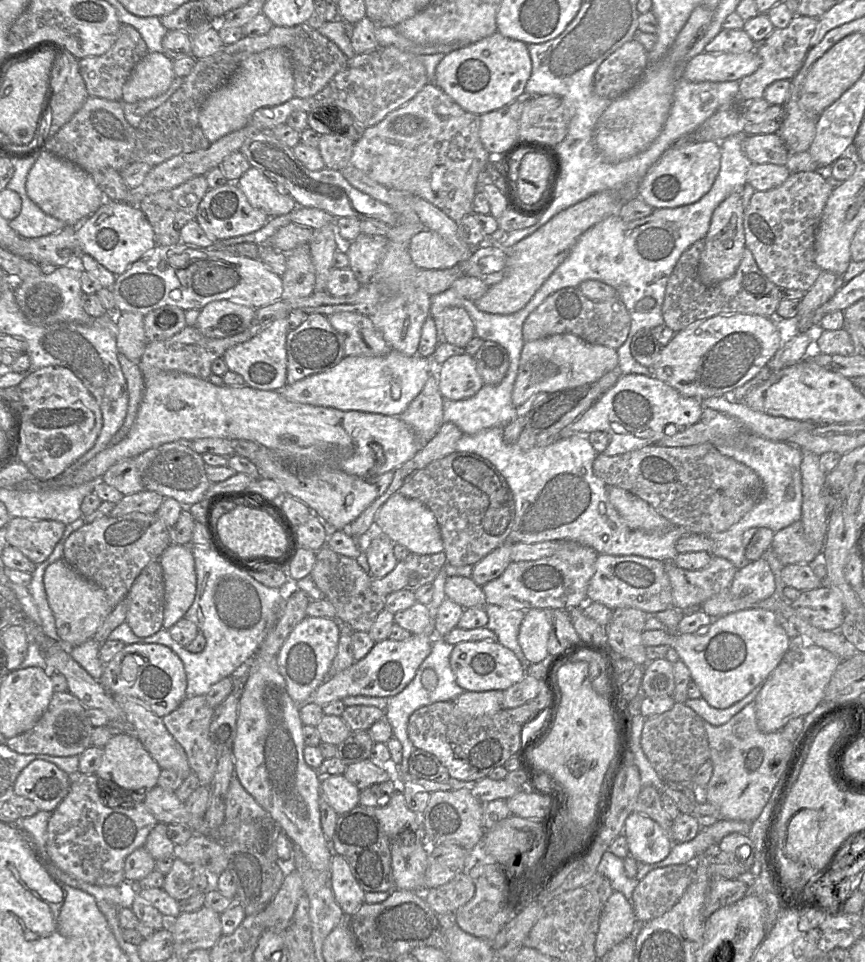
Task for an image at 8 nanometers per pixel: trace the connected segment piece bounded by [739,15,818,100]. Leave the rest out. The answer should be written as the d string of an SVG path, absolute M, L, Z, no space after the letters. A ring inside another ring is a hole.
M794 15L787 27L775 28L762 43L756 46L755 50L761 59L761 64L754 73L740 79L739 96L743 100L761 99L771 83L777 80L792 80L806 59L817 25L817 18Z

